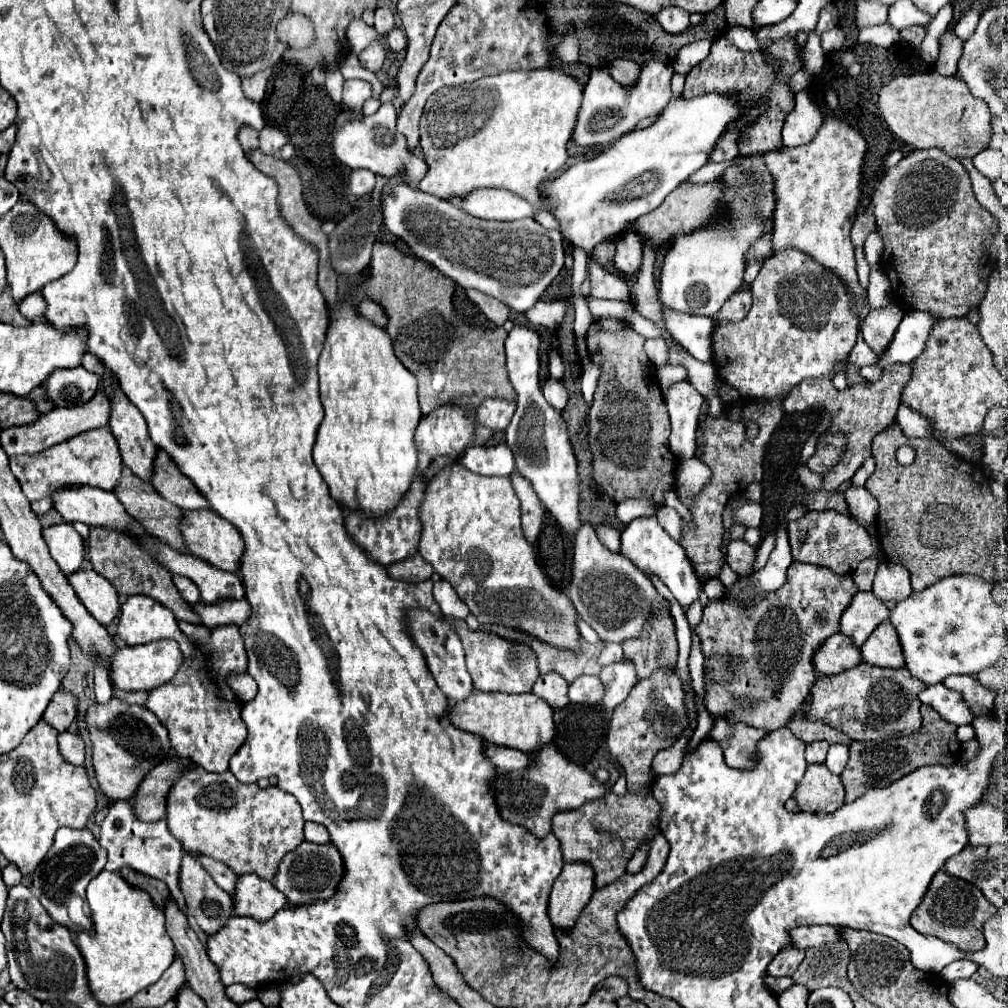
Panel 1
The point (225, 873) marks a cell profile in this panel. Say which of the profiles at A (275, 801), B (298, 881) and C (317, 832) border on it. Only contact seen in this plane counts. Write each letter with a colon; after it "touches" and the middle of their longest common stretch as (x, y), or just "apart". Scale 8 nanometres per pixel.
A: touches (220, 862)
B: apart
C: apart

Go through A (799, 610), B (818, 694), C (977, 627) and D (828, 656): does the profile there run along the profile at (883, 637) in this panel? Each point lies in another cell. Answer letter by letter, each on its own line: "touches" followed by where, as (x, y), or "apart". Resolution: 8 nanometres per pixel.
A: apart
B: touches (882, 666)
C: touches (898, 641)
D: touches (860, 654)

